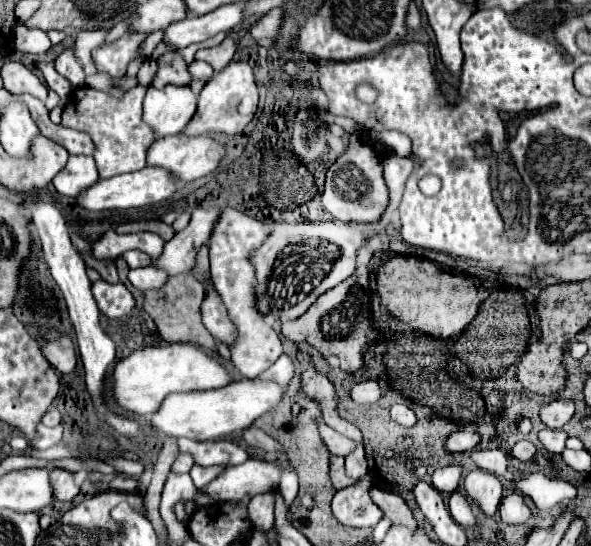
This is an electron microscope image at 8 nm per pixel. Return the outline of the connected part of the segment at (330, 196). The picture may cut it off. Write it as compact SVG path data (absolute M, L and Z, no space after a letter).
M357 134L351 136L345 154L329 168L321 200L325 210L341 222L375 224L383 218L389 206L389 190L383 178L383 160L379 154L371 152L371 146L365 144Z

